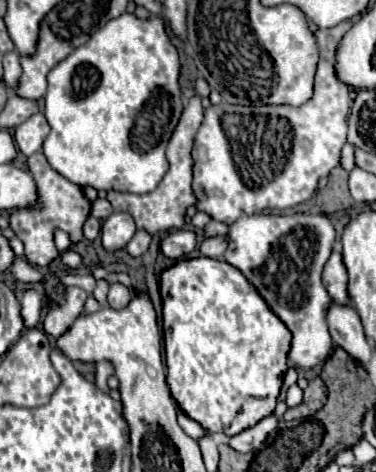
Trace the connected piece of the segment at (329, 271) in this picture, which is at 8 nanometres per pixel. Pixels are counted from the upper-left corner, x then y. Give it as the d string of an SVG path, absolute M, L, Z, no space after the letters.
M332 252L328 264L324 266L324 274L322 274L324 286L328 290L328 294L334 298L336 304L340 306L350 306L350 296L348 296L348 270L344 268L344 260L342 260L342 252Z

